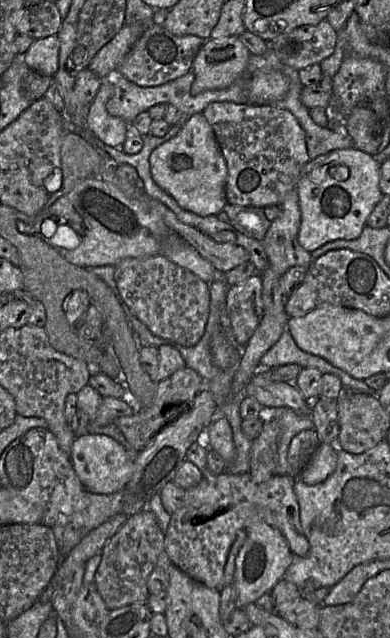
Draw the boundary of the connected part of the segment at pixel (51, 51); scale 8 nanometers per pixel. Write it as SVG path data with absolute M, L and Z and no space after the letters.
M57 35L35 39L24 53L26 64L34 71L54 77L59 67L60 42Z

